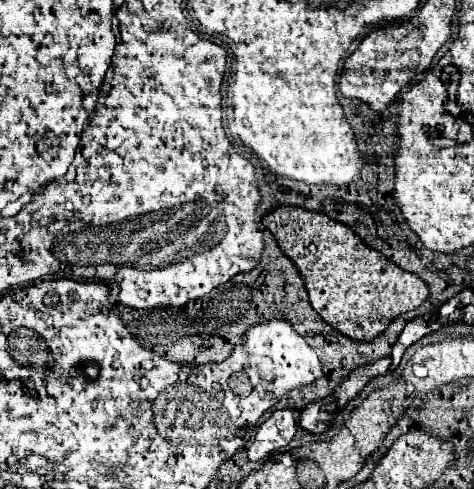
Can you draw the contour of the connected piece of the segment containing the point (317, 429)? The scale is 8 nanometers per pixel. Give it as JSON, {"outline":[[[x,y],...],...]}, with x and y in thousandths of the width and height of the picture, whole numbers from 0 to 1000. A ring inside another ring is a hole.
{"outline":[[[679,820],[654,824],[633,853],[633,873],[658,890],[675,890],[692,877],[692,845],[679,840]]]}

